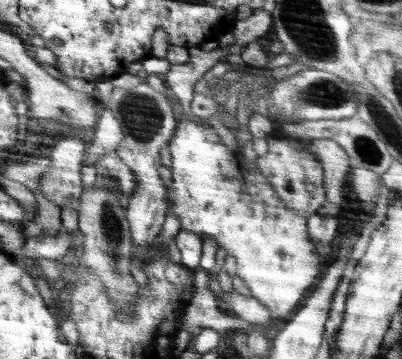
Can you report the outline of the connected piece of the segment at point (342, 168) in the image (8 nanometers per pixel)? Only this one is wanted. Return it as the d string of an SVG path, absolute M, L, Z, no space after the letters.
M326 138L312 139L311 148L324 168L326 200L332 204L340 204L345 196L343 184L352 168L348 154L338 142Z

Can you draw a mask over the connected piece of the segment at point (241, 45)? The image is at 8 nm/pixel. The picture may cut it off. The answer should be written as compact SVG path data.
M254 9L250 17L237 23L234 30L236 42L228 46L229 56L224 58L228 64L240 64L241 53L245 47L265 35L273 27L271 11Z

